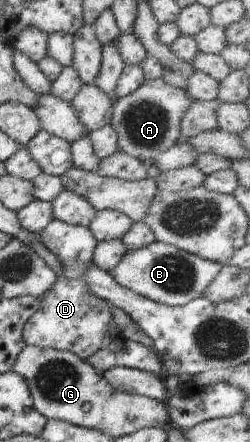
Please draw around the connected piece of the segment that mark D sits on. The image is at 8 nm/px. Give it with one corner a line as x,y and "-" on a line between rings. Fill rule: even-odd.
56,218
52,219
52,222
44,228
40,235
40,240
61,263
62,275
56,276
56,282
52,288
48,288
48,292
45,292
40,296
40,310
33,314
30,320
26,321
23,328
23,337
28,345
37,347
46,347
49,349
60,349
63,351
70,351
79,356
82,359
96,354
98,350
106,348
113,340
116,340
121,336
121,332
114,323
112,318
113,305
110,302
106,302
92,294
88,290
88,284
86,284
86,278
84,278
84,272
88,266
94,266
93,254
94,248
96,248
97,240
92,236
90,228
84,228
83,226
70,226
66,222
62,222

